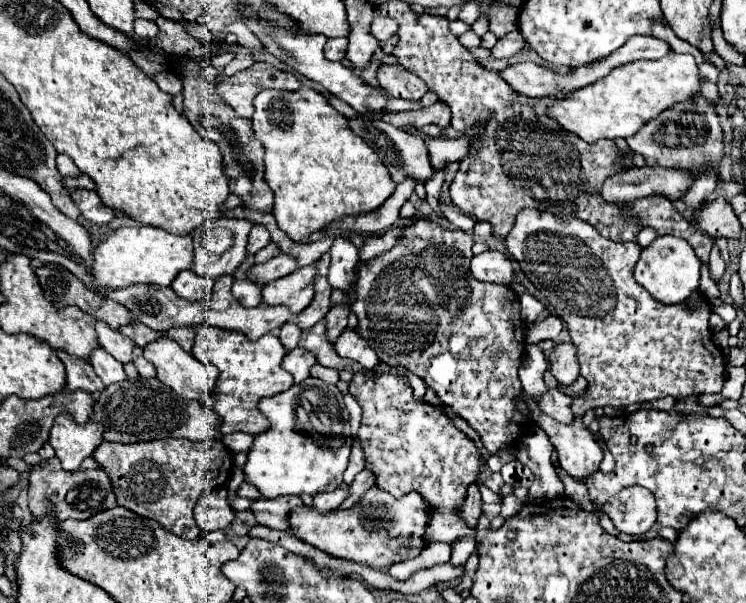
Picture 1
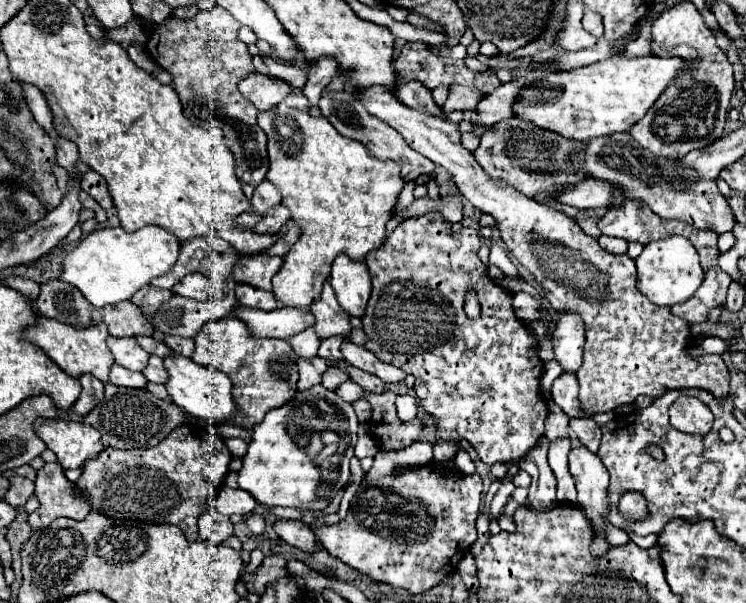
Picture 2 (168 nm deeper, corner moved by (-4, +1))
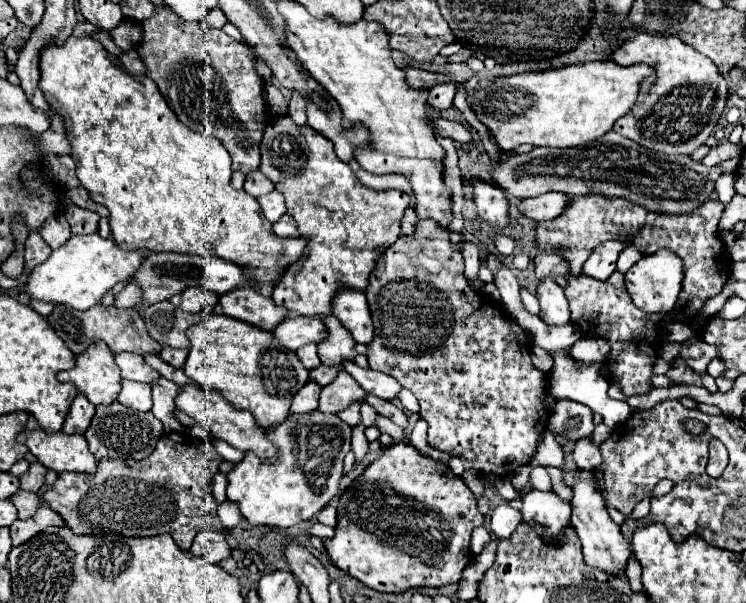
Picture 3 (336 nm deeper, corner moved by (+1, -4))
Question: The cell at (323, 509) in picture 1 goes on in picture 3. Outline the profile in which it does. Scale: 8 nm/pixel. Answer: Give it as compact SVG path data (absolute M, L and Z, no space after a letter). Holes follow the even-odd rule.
M333 506L323 508L323 512L319 512L317 520L319 520L321 524L325 524L325 526L333 526L333 528L335 528L335 524L337 524L337 512L335 512L335 508L333 508Z

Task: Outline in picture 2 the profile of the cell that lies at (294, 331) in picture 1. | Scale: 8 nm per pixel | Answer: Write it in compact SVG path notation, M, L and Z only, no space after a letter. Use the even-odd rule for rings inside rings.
M312 327L304 329L302 333L294 335L290 339L290 345L292 349L296 351L298 357L314 357L316 351L318 351L318 345L320 345L320 339L316 337L316 333L312 331Z

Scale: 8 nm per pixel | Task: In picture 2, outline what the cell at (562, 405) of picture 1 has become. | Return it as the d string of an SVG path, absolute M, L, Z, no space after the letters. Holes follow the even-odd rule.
M570 419L570 429L580 439L582 445L586 445L594 453L598 451L602 433L600 433L600 427L594 423L594 419Z

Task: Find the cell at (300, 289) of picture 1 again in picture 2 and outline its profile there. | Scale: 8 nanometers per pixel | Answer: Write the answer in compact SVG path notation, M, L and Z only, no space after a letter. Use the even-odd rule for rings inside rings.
M294 97L286 99L286 107L272 107L258 113L258 125L268 135L268 157L270 171L266 179L282 193L282 205L290 211L290 219L300 227L302 235L284 255L284 265L280 273L274 275L274 295L278 303L286 307L308 309L320 299L322 283L330 275L330 267L336 255L346 253L356 261L384 241L384 227L396 205L396 197L404 187L400 177L400 167L386 159L376 159L360 141L340 135L332 123L324 117L312 117L308 105L296 105Z

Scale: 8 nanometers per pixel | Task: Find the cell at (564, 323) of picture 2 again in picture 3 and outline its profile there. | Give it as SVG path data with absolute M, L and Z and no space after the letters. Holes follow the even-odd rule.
M539 280L535 292L541 304L541 320L551 326L561 326L569 322L569 304L563 294L563 288L557 286L553 280Z

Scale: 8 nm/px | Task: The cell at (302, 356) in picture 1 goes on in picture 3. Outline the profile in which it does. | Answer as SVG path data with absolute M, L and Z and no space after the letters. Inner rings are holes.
M309 380L299 392L297 396L293 398L293 404L291 404L291 414L309 414L309 412L315 412L317 410L317 402L319 402L319 394L321 394L321 388L319 384L315 384L313 380Z

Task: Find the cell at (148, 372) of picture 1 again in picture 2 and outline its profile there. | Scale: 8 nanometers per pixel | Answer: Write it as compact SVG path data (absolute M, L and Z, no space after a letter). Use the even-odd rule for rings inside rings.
M150 355L150 361L148 361L148 365L146 365L146 369L142 373L152 383L166 383L166 379L168 379L166 377L168 373L166 373L166 369L162 365L162 359L156 357L156 355Z

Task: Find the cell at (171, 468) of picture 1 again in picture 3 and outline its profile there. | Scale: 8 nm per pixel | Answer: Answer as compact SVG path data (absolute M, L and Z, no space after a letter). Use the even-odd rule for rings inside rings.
M165 434L151 456L143 460L103 458L93 476L59 472L41 500L63 516L75 534L97 536L105 532L123 536L171 534L181 550L189 550L193 538L205 528L205 516L215 512L211 478L219 472L221 456L207 440L191 434Z

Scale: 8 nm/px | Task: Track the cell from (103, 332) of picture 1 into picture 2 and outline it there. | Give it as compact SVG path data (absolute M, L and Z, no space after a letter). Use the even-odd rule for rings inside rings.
M108 337L108 347L118 365L130 371L142 371L148 365L148 353L136 343L134 337Z

